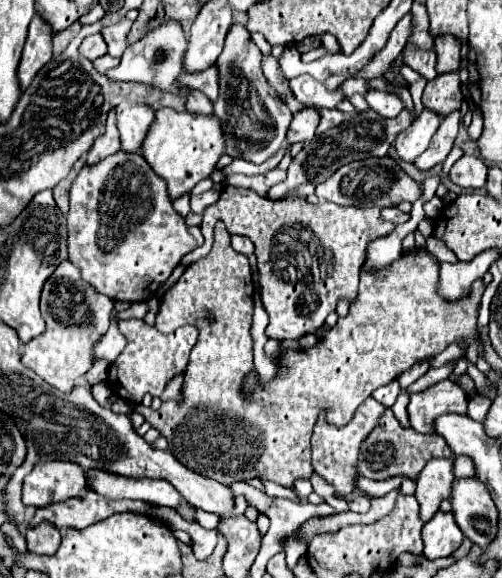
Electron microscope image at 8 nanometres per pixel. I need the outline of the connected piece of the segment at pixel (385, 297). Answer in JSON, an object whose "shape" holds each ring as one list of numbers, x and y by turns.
{"shape":[[216,222,216,228,214,228,214,244,212,244,212,250,208,252,208,256,204,256,202,260,190,264,186,268,186,272,180,276,180,280,164,294,164,300,160,304,160,310,158,310,158,316,156,316,156,328,160,332,168,332,168,330,176,330,178,326,184,326,184,324,192,324,198,328,200,336,198,336,198,342,196,346,192,348,190,352,190,362,184,370,184,382,182,382,182,398,180,400,166,400,162,402,160,410,150,410,150,408,140,408,140,414,146,418,146,422,150,422,152,428,160,430,160,436,164,436,168,440,168,450,190,470,194,472,200,472,202,476,206,478,214,478,216,482,222,482,226,486,232,486,232,482,236,480,250,480,250,478,264,478,264,480,272,480,280,486,286,486,286,488,292,488,294,480,296,478,310,478,312,474,312,464,310,464,310,436,312,436,312,428,320,416,320,412,324,410,326,412,326,420,330,424,346,424,350,422,350,418,354,416,356,408,380,386,396,380,404,370,412,368,418,360,426,360,426,358,432,358,436,354,440,354,448,344,452,344,454,340,460,340,462,336,466,336,468,340,474,338,476,334,476,318,478,318,478,304,480,304,480,298,482,298,482,292,484,292,484,286,482,286,482,280,474,282,472,286,472,292,470,292,470,298,464,298,464,300,458,300,458,302,444,302,438,294,436,294,436,284,438,284,438,260,428,252,428,250,422,250,422,248,414,248,410,252,402,252,402,256,380,268,380,270,372,270,368,266,362,266,359,274,359,288,356,302,352,304,348,316,344,318,338,318,338,322,332,326,330,332,326,332,318,342,316,346,312,346,310,350,300,350,300,352,290,352,290,356,286,354,278,354,276,356,276,362,278,362,278,370,274,374,272,380,264,382,260,380,256,384,256,388,252,390,250,398,244,398,244,380,246,376,252,372,254,367,253,363,253,339,250,335,250,327,252,325,252,310,254,310,253,295,255,292,255,285,252,281,252,272,250,272,250,266,248,266,248,258,234,252,234,248,230,246,230,234,228,230,224,228,224,222]]}

